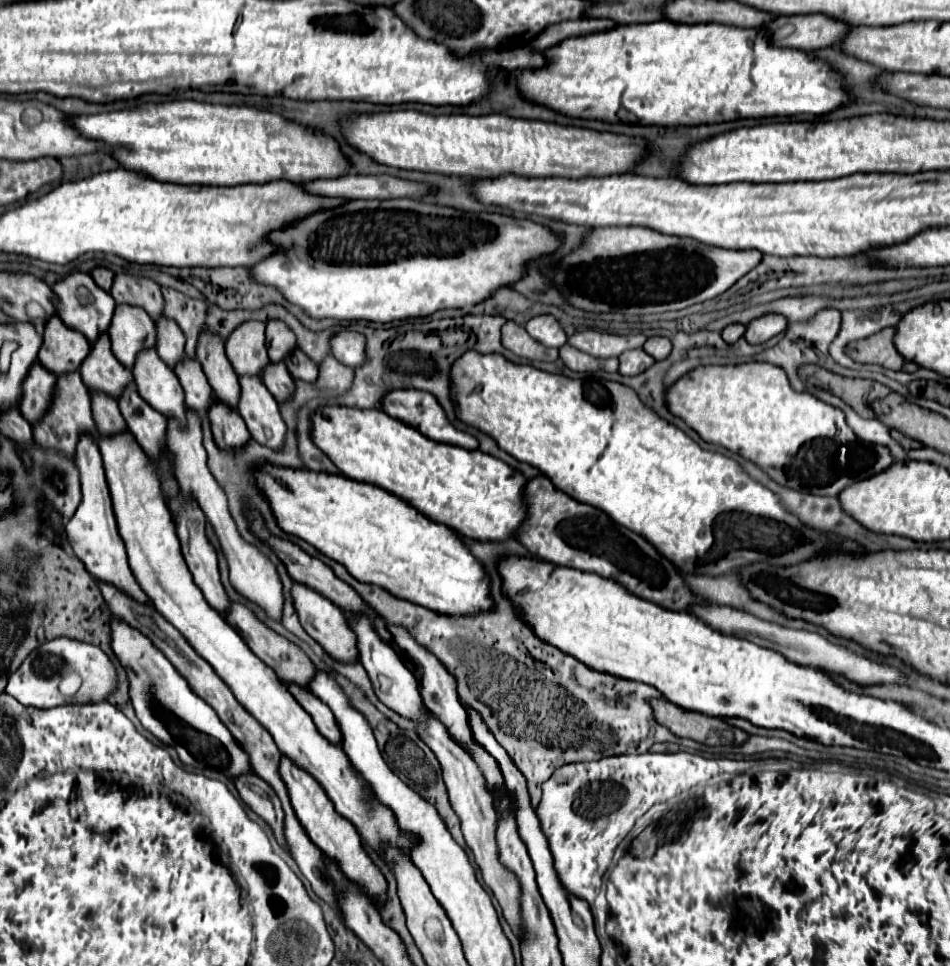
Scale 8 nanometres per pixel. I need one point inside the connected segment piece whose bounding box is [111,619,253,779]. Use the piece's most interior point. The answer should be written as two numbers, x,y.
164,703

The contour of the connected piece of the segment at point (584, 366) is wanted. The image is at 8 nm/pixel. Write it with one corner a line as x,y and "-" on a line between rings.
569,343
559,347
559,357
571,371
599,371
599,369
609,373
617,371
617,359
597,359
571,347

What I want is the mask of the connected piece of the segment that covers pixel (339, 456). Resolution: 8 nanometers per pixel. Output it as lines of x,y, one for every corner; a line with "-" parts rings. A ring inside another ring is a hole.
343,405
317,407
311,413
309,431
311,431
313,445
319,447
347,479
377,485
401,497
413,509
421,511
427,519
435,523
443,523
469,539
499,541
499,539
513,537
515,529
519,529
519,525
527,517
525,503
521,501
521,487
527,479
519,471
511,469
501,459
491,457
479,449
469,451
457,445
435,443
425,435
421,435
419,431
415,431
413,427
399,423
399,419
391,419
385,411
357,409
357,407
343,407

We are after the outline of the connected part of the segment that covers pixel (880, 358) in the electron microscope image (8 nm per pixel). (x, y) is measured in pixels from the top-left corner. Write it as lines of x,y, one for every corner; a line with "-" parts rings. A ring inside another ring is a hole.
885,327
883,331
877,331
875,335
849,343
845,347
845,353
857,363
875,363
885,369
899,371
905,359
895,349
893,335
895,335
895,327

